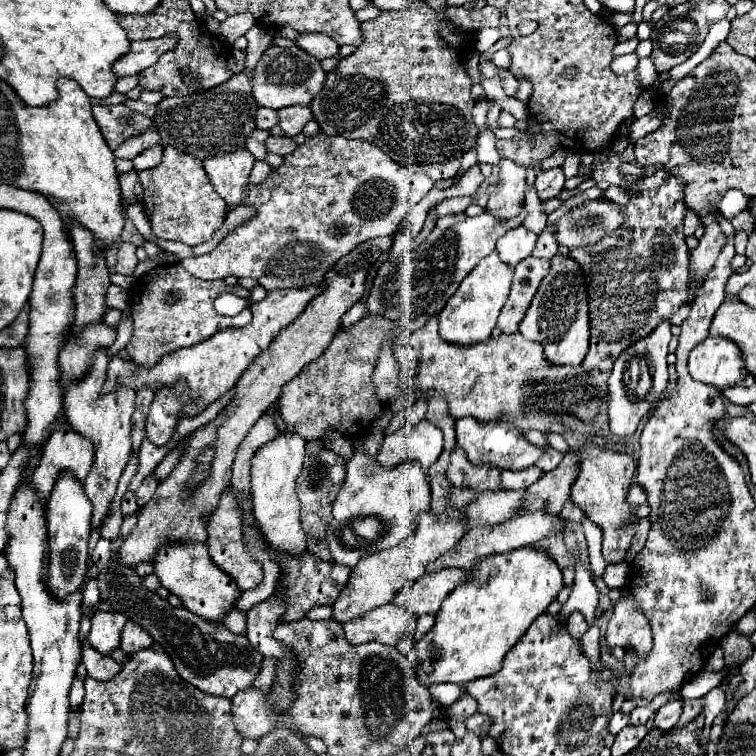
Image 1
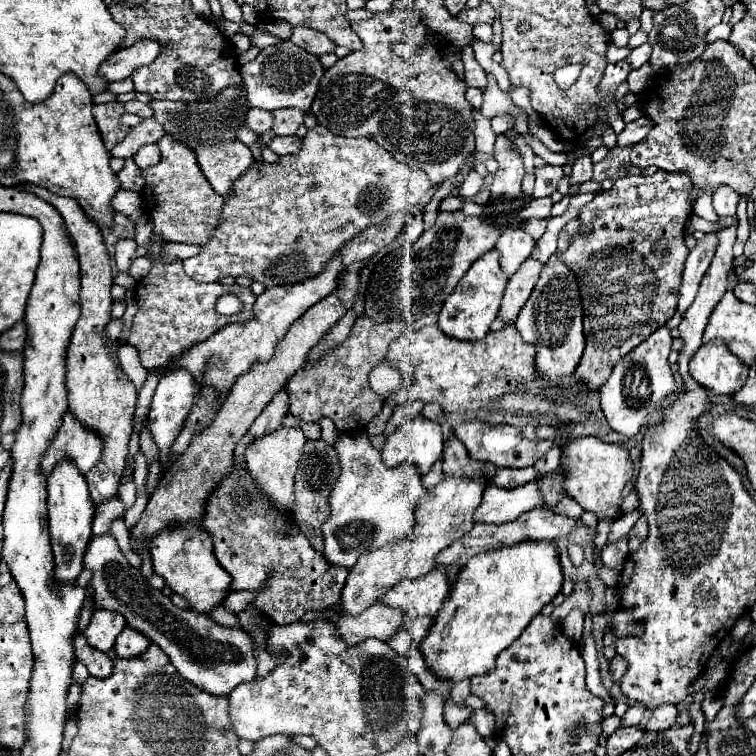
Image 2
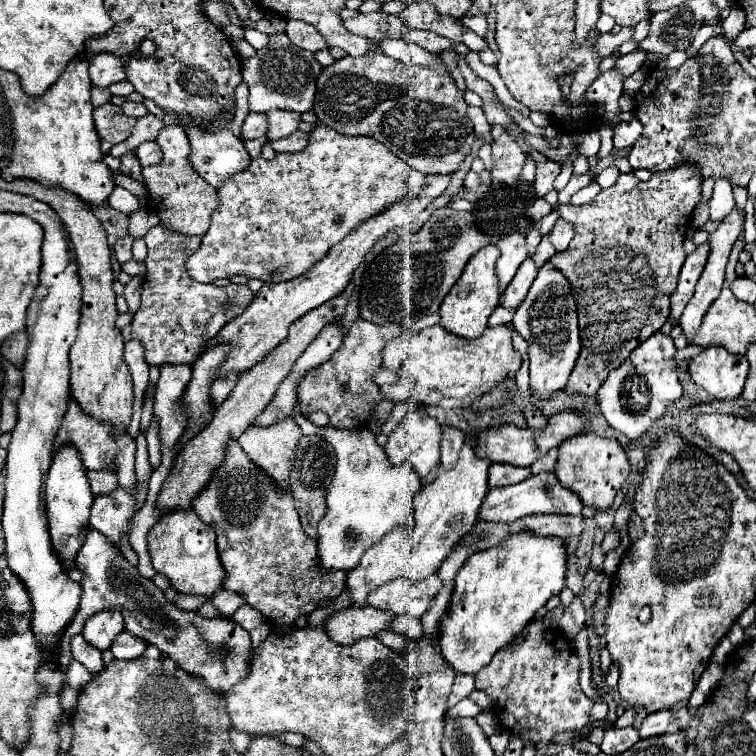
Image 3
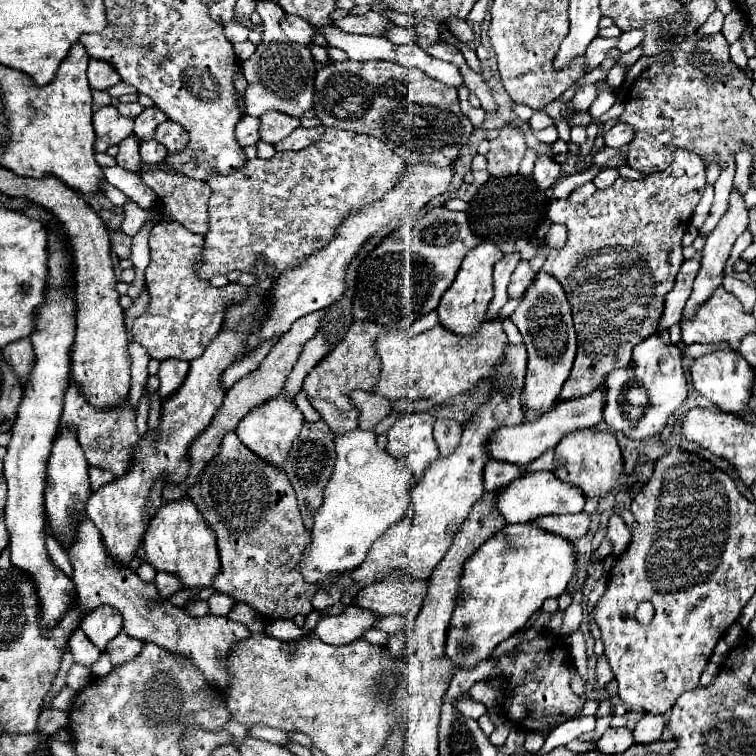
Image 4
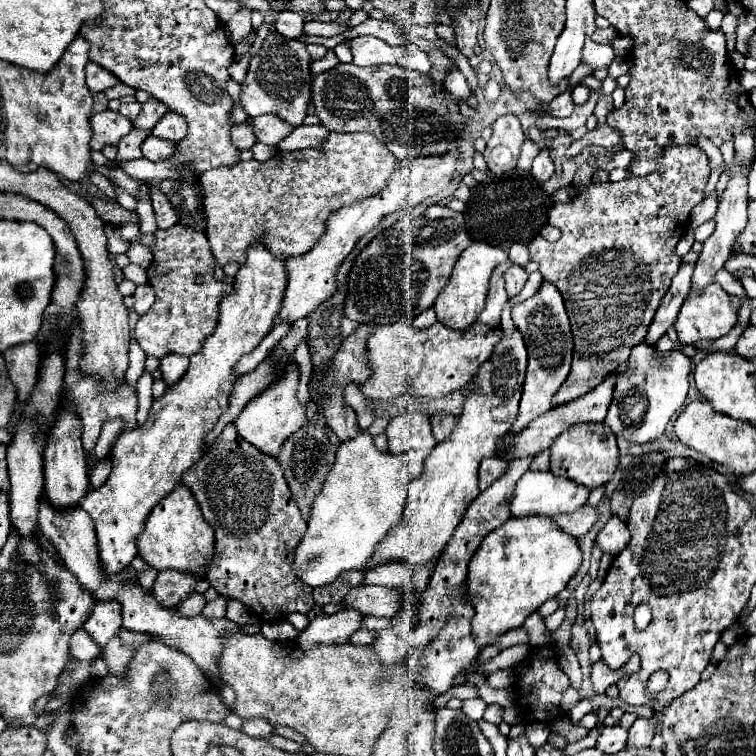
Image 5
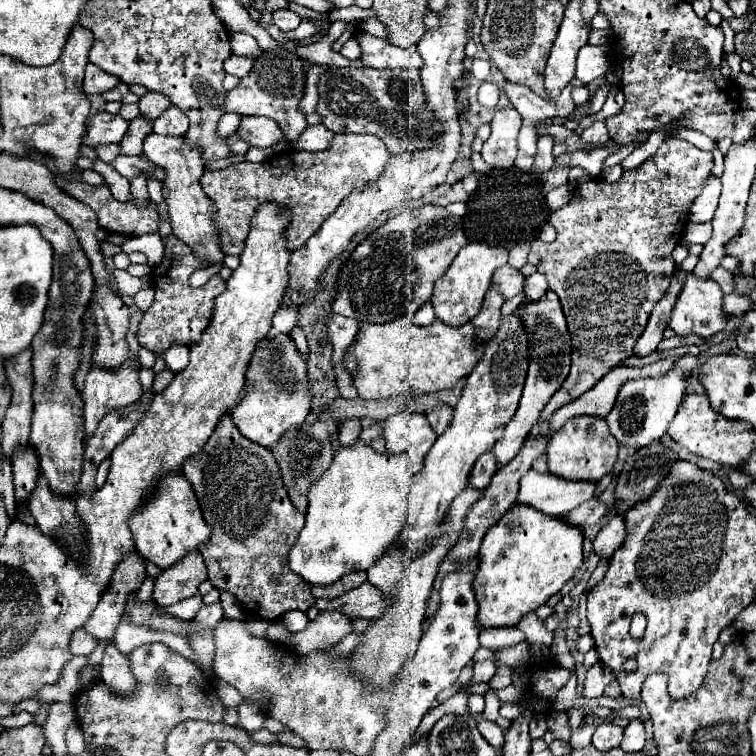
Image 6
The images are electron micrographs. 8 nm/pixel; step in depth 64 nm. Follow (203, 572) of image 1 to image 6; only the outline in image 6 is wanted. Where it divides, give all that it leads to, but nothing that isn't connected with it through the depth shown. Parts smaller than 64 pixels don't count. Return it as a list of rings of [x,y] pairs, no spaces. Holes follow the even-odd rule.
[[[182,472],[160,478],[158,490],[154,490],[144,502],[140,502],[140,508],[132,512],[130,530],[134,534],[136,550],[140,550],[140,554],[154,562],[160,570],[170,568],[180,558],[184,558],[184,554],[198,550],[198,544],[210,538],[210,526],[204,522],[192,484],[184,478]]]

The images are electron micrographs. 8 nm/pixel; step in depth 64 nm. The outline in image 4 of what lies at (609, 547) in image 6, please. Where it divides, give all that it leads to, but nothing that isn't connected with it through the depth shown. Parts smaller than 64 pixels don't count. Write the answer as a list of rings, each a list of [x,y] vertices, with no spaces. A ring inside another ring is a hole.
[[[612,514],[608,528],[606,528],[606,540],[612,542],[612,554],[620,556],[630,542],[630,528],[624,524],[624,520],[618,514]]]

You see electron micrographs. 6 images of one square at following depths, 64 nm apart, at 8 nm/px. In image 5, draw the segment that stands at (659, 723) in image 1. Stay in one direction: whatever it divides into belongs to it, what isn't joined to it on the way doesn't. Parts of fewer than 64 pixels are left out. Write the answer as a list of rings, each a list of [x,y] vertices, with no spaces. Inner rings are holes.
[[[636,718],[636,722],[632,724],[632,728],[628,730],[628,740],[626,740],[626,748],[646,748],[652,740],[652,736],[656,734],[656,722],[654,720],[644,720],[644,718]]]

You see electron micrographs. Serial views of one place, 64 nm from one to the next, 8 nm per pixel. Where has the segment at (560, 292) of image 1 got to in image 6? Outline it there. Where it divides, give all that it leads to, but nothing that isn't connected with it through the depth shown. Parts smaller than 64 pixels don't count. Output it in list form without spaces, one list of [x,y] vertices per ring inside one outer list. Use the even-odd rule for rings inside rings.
[[[548,290],[546,298],[530,302],[524,308],[522,318],[524,318],[524,326],[528,330],[530,368],[528,368],[528,378],[526,378],[524,392],[522,392],[522,398],[520,398],[520,406],[514,414],[512,422],[508,422],[508,426],[504,428],[502,438],[492,448],[492,454],[496,456],[498,468],[508,464],[508,460],[518,454],[520,446],[524,444],[526,436],[530,434],[530,428],[538,422],[540,410],[544,408],[544,404],[548,404],[552,394],[562,386],[562,382],[566,380],[566,376],[570,372],[570,352],[572,352],[570,334],[568,334],[568,328],[566,328],[566,320],[564,320],[558,296],[552,290]]]

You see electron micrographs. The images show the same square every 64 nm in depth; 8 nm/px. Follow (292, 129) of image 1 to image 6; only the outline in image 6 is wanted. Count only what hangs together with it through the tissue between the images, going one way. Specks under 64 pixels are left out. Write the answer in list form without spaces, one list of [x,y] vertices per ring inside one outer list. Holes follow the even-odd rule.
[[[242,116],[236,134],[254,148],[268,148],[278,140],[282,140],[280,126],[274,120],[264,116]]]

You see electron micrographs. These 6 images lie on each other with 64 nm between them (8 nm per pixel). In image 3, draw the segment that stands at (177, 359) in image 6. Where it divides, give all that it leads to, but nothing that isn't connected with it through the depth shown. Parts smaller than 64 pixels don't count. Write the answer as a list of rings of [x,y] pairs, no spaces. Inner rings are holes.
[[[180,364],[180,366],[160,366],[160,378],[158,378],[158,384],[156,384],[156,396],[154,396],[154,416],[158,418],[158,424],[160,424],[160,440],[162,440],[162,464],[152,472],[152,478],[150,478],[150,486],[148,486],[148,496],[146,498],[152,498],[152,512],[156,512],[156,494],[160,492],[160,486],[164,484],[164,478],[170,474],[170,468],[172,468],[172,456],[174,456],[174,444],[176,444],[176,438],[180,438],[182,430],[184,430],[184,412],[180,410],[180,394],[184,394],[188,382],[190,382],[190,366],[188,364]]]

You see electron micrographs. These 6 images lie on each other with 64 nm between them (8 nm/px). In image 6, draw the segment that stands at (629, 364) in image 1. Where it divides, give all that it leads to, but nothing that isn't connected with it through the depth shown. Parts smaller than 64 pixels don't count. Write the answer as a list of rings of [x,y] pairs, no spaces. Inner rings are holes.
[[[680,356],[676,360],[674,370],[664,378],[644,378],[626,382],[620,388],[612,412],[606,416],[610,434],[626,448],[642,448],[654,440],[660,440],[668,430],[672,418],[676,416],[678,404],[686,392],[686,376],[694,372],[698,366],[700,366],[698,356]]]

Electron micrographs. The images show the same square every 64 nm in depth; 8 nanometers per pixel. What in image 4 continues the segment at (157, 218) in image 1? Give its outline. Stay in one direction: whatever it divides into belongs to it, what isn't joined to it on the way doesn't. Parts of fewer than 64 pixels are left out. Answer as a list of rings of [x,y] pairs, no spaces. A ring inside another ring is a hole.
[[[166,120],[162,122],[158,128],[156,128],[156,134],[154,138],[164,144],[168,148],[168,152],[178,152],[186,146],[188,142],[188,132],[184,130],[184,126],[180,126],[178,122],[172,122],[172,120]],[[144,172],[142,180],[156,192],[162,204],[176,222],[184,224],[194,234],[208,232],[208,198],[210,188],[206,182],[184,178],[172,172]]]

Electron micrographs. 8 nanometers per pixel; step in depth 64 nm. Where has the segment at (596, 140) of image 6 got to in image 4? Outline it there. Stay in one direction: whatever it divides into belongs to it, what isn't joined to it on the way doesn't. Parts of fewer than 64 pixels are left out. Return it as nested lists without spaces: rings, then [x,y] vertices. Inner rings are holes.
[[[616,124],[608,132],[602,134],[602,140],[604,140],[604,146],[620,150],[620,148],[624,148],[632,140],[632,136],[634,136],[632,128],[628,128],[624,124]]]

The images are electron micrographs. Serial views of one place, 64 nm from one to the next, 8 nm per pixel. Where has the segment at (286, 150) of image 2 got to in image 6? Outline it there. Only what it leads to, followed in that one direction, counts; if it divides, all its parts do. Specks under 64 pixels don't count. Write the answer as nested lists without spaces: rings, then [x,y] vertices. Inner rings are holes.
[[[324,124],[308,126],[304,130],[304,134],[300,136],[300,140],[296,142],[296,146],[300,150],[308,150],[308,152],[322,152],[322,150],[328,150],[334,136],[336,134],[332,130],[328,130]]]

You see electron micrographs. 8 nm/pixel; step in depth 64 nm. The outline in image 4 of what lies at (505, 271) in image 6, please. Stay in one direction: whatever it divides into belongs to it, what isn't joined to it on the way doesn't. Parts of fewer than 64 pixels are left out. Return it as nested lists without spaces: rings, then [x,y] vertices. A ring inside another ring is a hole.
[[[518,262],[516,270],[512,272],[510,284],[508,284],[508,296],[510,296],[510,298],[518,298],[518,296],[522,296],[524,290],[528,288],[532,276],[534,276],[534,272],[530,270],[528,262]]]

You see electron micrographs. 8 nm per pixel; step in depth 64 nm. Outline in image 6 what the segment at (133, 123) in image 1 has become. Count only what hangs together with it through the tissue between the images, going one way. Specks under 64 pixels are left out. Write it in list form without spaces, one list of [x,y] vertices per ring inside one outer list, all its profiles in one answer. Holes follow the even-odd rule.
[[[98,112],[92,118],[88,118],[86,124],[86,134],[82,142],[90,148],[98,144],[108,144],[108,142],[120,142],[128,130],[128,120],[120,118],[120,114],[108,114],[108,112]]]

